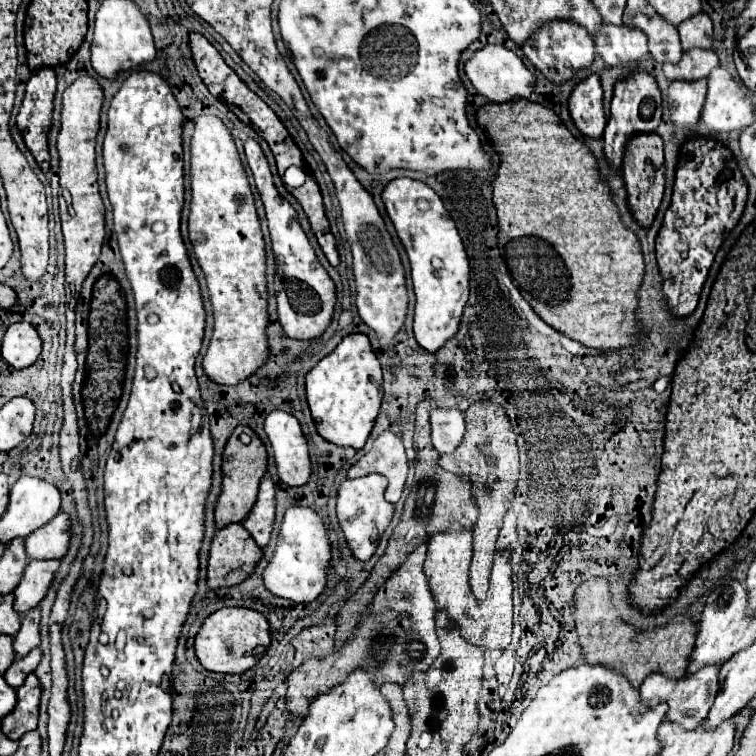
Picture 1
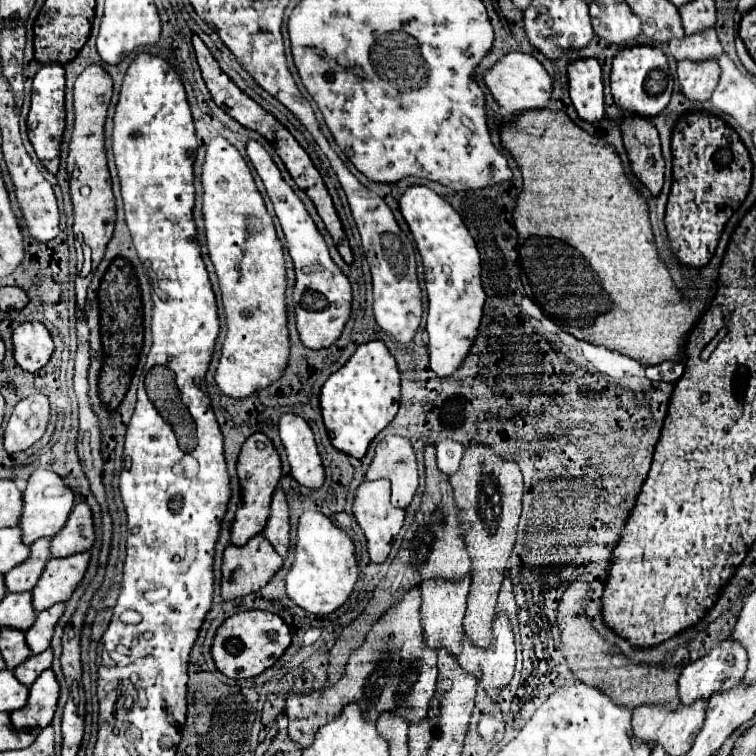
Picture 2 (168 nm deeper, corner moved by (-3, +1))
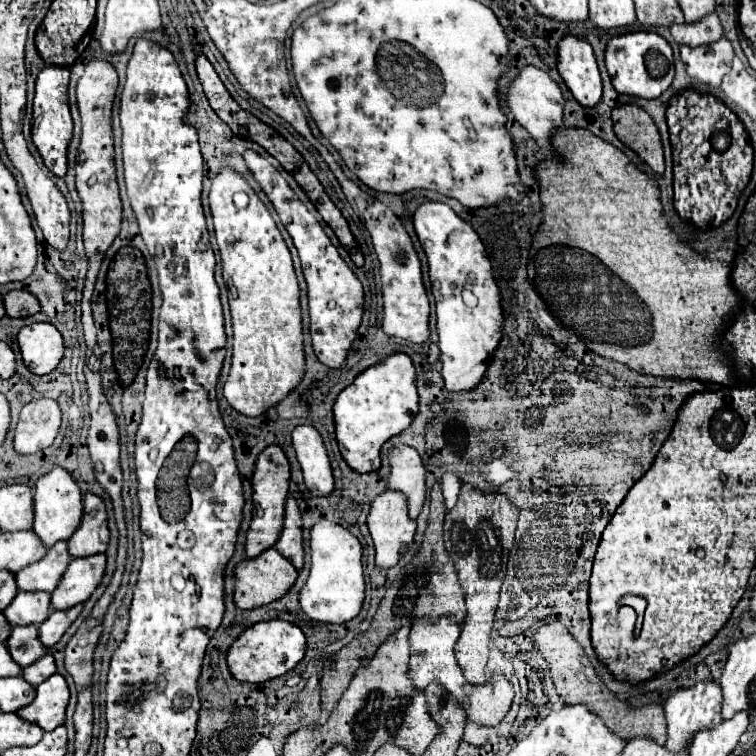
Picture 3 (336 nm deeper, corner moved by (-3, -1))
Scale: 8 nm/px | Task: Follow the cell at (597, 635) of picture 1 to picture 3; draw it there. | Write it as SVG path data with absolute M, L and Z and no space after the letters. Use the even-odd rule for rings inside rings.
M552 621L548 625L542 625L534 637L532 645L542 653L542 657L548 663L550 677L554 681L556 693L564 699L566 705L582 703L588 707L588 711L594 711L594 715L602 717L606 727L610 727L616 735L622 735L622 739L636 739L646 735L646 739L654 739L656 743L666 743L666 717L662 705L648 705L642 709L632 709L628 703L618 701L606 687L604 681L598 679L596 671L588 663L582 647L576 643L576 639L566 631L566 627L560 621Z

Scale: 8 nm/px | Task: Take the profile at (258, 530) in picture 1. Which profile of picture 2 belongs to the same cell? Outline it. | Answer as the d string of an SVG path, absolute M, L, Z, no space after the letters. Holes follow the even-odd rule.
M278 487L272 495L270 515L268 515L268 521L266 521L266 527L264 527L262 535L272 543L276 553L282 555L282 557L286 557L286 553L288 553L288 531L290 531L290 523L288 523L286 495Z

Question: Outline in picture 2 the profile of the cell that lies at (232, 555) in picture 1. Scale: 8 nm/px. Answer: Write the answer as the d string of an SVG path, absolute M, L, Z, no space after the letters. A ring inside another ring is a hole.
M262 535L252 537L242 547L228 545L224 549L224 557L222 557L222 583L220 583L220 593L222 593L224 599L234 599L234 597L242 597L242 595L248 595L252 591L258 591L260 587L264 587L270 581L270 577L280 567L282 567L282 557L274 551L274 547Z

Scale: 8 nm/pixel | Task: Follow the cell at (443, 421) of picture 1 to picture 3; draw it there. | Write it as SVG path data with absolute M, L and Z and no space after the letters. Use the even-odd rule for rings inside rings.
M446 473L442 479L442 493L444 493L444 505L448 511L452 511L456 499L458 499L458 491L460 491L458 477L454 477L452 473Z

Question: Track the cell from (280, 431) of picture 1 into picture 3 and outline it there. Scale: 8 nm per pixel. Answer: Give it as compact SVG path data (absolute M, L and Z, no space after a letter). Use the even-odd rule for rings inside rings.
M300 425L292 433L292 443L310 493L318 497L330 495L334 491L334 475L320 433L310 425Z

